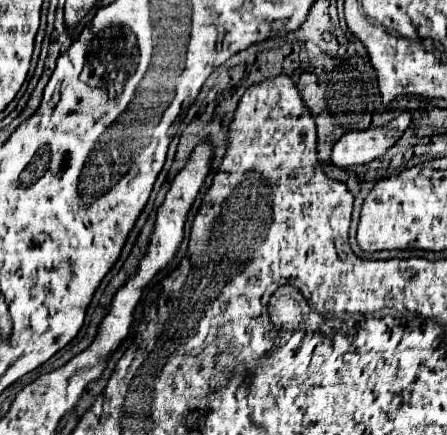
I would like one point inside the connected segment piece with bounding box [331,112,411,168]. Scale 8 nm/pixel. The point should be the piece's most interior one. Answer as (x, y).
(355, 148)

